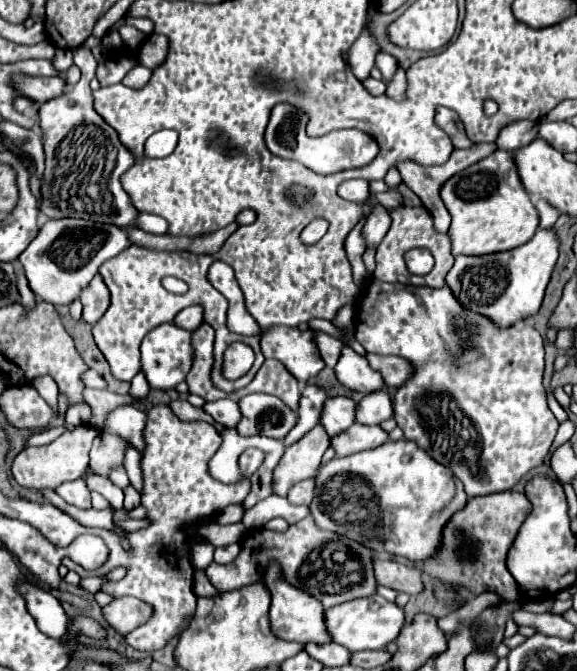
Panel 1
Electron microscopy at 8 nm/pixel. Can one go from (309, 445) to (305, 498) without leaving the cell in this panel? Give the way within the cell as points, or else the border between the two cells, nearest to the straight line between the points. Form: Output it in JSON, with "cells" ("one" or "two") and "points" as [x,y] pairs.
{"cells":"two","points":[[286,497],[288,495],[289,489],[291,489],[291,487],[293,487],[295,483],[299,483],[299,481],[304,481],[305,479],[317,479]]}

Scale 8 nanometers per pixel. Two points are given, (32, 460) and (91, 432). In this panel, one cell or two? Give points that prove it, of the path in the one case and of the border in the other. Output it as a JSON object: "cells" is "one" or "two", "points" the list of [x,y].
{"cells":"one","points":[[64,459]]}

